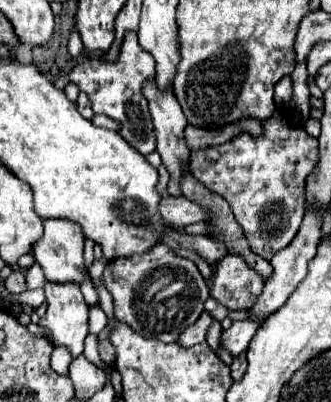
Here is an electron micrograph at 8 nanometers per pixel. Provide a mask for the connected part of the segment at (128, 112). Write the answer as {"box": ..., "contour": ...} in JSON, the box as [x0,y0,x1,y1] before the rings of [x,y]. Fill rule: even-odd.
{"box":[54,33,155,155],"contour":[[[137,33],[125,35],[123,47],[119,53],[117,61],[101,61],[101,59],[87,59],[79,63],[69,75],[59,77],[54,85],[58,89],[64,89],[67,81],[73,81],[79,85],[81,91],[85,91],[93,103],[95,113],[103,113],[109,119],[117,121],[121,137],[137,149],[141,155],[149,155],[155,151],[155,131],[153,131],[153,121],[147,109],[147,99],[141,93],[141,87],[147,79],[153,79],[155,75],[155,63],[151,55],[147,55],[139,43],[137,43]]]}

